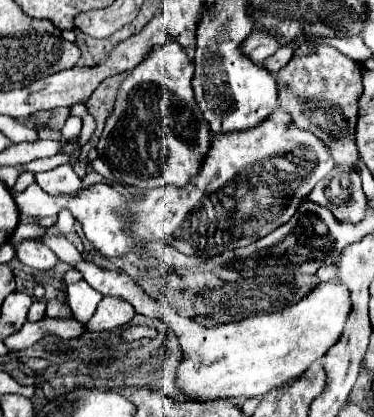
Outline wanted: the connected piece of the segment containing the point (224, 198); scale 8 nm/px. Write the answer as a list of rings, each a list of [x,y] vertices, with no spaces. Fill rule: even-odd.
[[[275,109],[265,123],[261,123],[255,129],[247,131],[235,131],[225,135],[215,135],[211,139],[211,149],[203,161],[203,167],[187,187],[159,187],[145,191],[145,197],[135,197],[133,203],[127,203],[113,185],[93,185],[89,189],[79,191],[75,197],[63,195],[63,197],[51,197],[37,183],[31,183],[27,191],[17,195],[17,207],[25,215],[33,217],[47,217],[57,215],[61,209],[67,209],[75,215],[75,219],[81,221],[85,237],[93,243],[93,247],[105,255],[105,257],[121,257],[131,249],[141,249],[147,243],[151,243],[155,237],[163,239],[177,251],[191,255],[191,257],[211,257],[213,253],[221,253],[225,249],[237,249],[247,247],[255,243],[257,239],[269,235],[273,229],[287,223],[301,201],[311,193],[311,189],[335,167],[335,161],[325,149],[325,143],[315,137],[313,133],[305,129],[297,129],[293,119],[287,111]],[[291,203],[291,213],[273,213],[283,211],[283,205]]]

